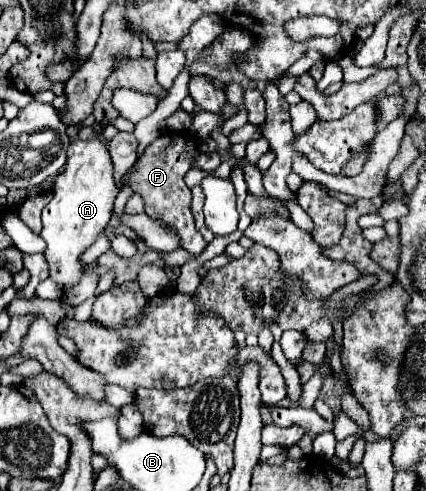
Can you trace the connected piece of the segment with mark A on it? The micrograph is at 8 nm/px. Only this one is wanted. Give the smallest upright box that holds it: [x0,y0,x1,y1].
[42,126,118,288]

